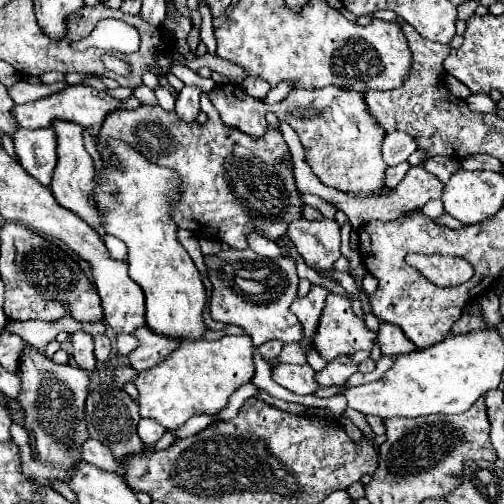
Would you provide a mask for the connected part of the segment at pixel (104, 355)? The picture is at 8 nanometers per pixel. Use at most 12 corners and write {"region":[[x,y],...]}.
{"region":[[106,335],[94,337],[94,353],[98,361],[110,355],[110,341]]}

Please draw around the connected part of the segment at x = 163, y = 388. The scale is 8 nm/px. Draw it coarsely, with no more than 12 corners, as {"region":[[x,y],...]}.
{"region":[[248,335],[182,343],[138,373],[140,415],[178,429],[256,373]]}

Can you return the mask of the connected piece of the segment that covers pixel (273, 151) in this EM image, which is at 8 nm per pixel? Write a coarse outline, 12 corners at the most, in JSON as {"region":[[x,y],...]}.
{"region":[[160,105],[106,117],[182,177],[180,229],[288,241],[302,197],[280,129],[260,139]]}

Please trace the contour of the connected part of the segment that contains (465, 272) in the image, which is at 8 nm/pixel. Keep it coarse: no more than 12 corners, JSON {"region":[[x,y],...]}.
{"region":[[410,253],[406,263],[438,287],[474,275],[457,256]]}

